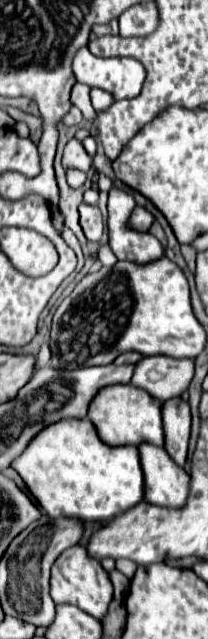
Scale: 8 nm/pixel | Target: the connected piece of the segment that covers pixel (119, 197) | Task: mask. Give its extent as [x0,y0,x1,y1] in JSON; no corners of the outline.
[107,186,163,264]

